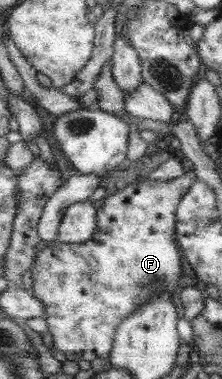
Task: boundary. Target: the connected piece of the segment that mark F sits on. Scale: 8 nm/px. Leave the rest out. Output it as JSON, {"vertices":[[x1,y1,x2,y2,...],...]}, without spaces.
{"vertices":[[187,171,185,175,168,181,137,180,135,183,127,184,124,189,118,190,113,194,108,194,103,200,103,205,98,208,98,230,95,231,94,238,86,240,84,243,64,243,55,241,49,246,41,246,35,258,34,270,32,271,33,287,31,291,34,296,41,300,45,305,46,311,42,318,47,322,48,332,53,336,54,348,61,350,68,360,87,360,93,362,97,358,110,358,115,342,115,335,119,325,131,314,140,310,141,305,155,299,160,292,179,292,177,289,181,278,183,278,183,268,181,268,181,252,177,248,178,206,188,188,191,188,199,177,193,171]]}

